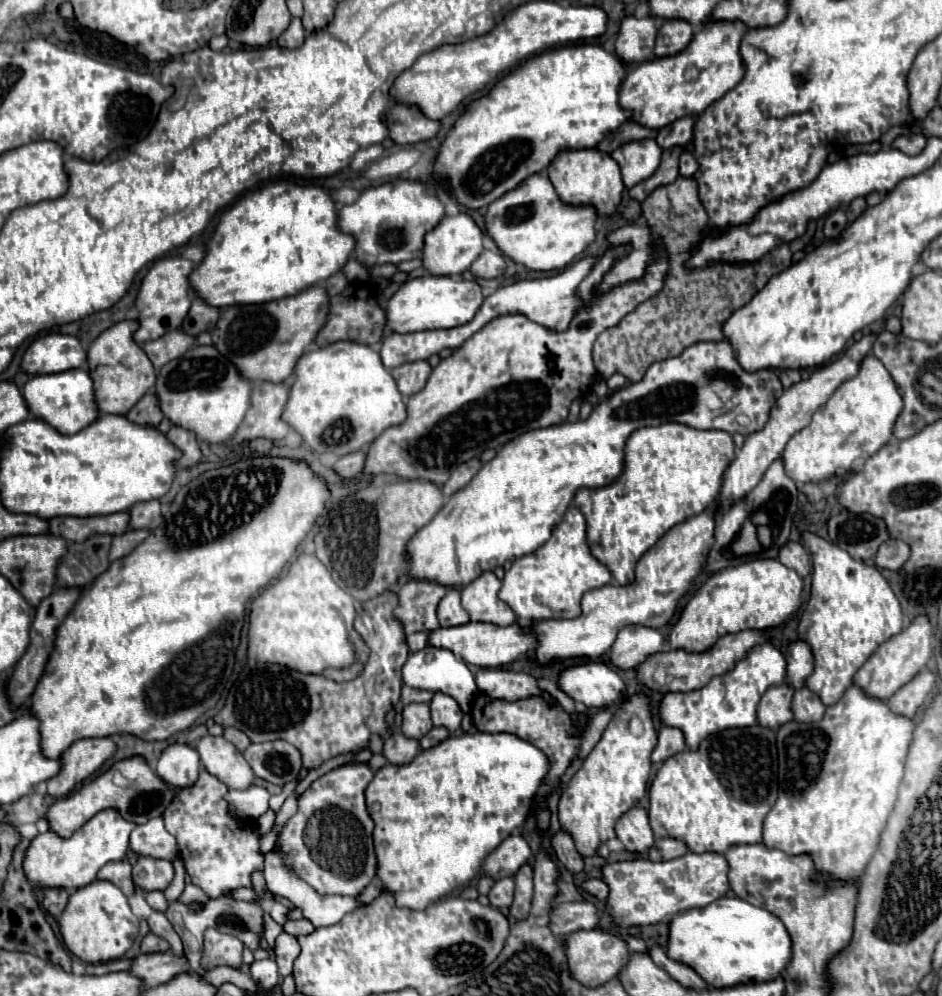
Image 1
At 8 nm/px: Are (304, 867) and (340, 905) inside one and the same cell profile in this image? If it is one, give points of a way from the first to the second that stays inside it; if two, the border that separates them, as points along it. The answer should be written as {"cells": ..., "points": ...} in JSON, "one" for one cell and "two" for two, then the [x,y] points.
{"cells":"two","points":[[285,864],[288,870],[292,871],[292,874],[295,874],[300,880],[307,882],[308,886],[311,886],[320,896],[340,895],[358,897]]}

